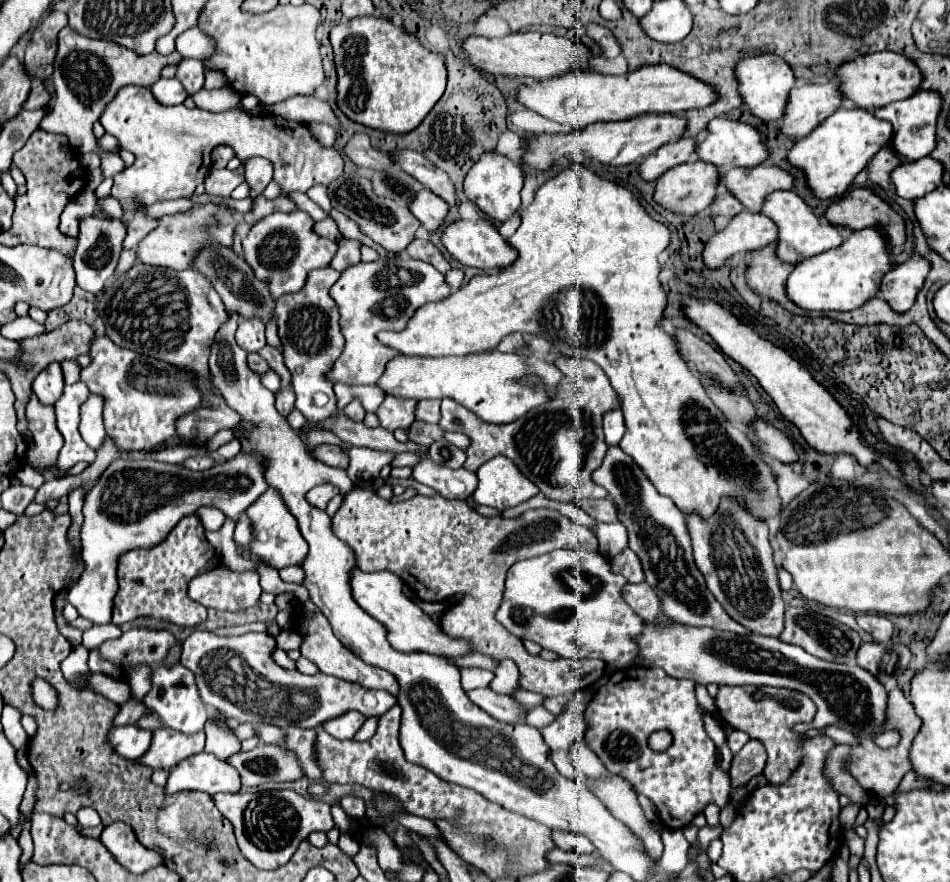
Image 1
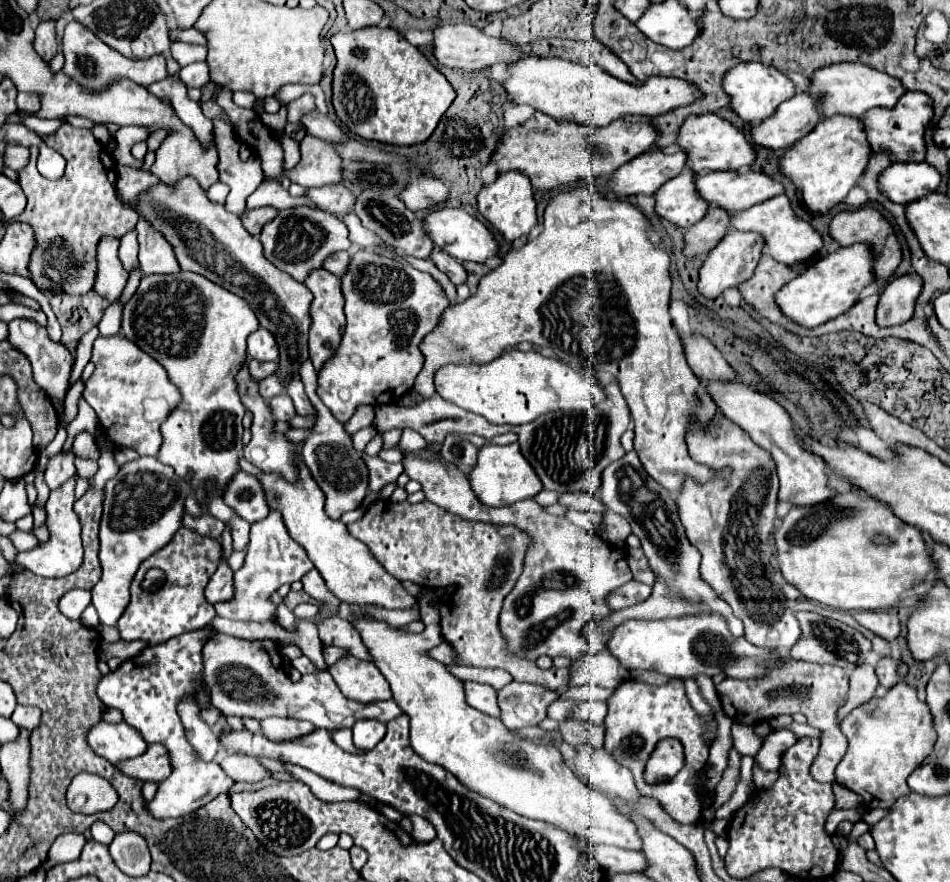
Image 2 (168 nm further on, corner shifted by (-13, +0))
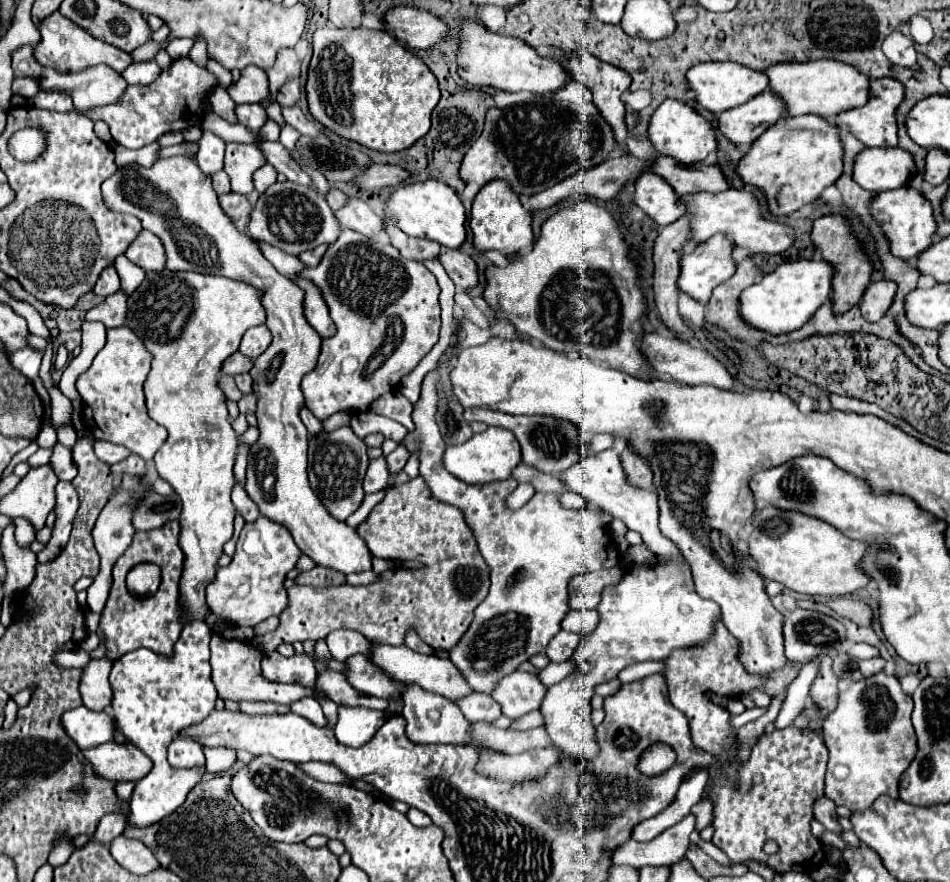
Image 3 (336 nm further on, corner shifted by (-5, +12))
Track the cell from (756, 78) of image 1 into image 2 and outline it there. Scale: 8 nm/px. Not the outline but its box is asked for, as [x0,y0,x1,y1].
[723,61,795,123]

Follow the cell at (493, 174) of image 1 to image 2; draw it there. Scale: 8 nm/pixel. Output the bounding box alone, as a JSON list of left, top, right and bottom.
[477,171,537,241]

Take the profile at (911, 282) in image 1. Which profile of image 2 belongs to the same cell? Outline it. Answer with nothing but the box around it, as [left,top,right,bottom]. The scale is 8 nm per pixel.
[877,273,923,325]

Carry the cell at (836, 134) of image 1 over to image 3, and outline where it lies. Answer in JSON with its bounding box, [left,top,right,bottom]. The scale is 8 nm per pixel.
[735,115,841,217]

